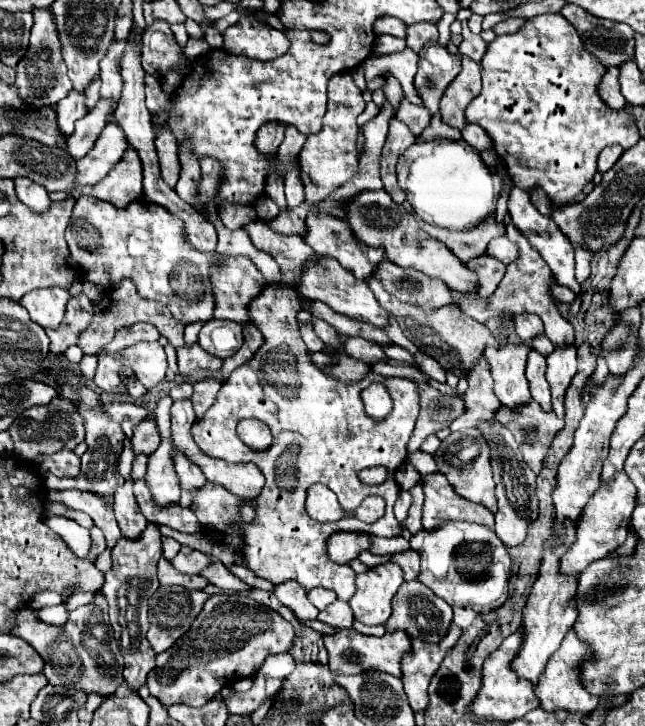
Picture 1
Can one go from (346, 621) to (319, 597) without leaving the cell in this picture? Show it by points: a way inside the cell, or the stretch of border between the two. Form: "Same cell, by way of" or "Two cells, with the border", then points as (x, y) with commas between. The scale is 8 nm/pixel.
Two cells, with the border (319, 611), (323, 611), (324, 609), (326, 609), (326, 607), (328, 607), (328, 605), (331, 605), (337, 598)

